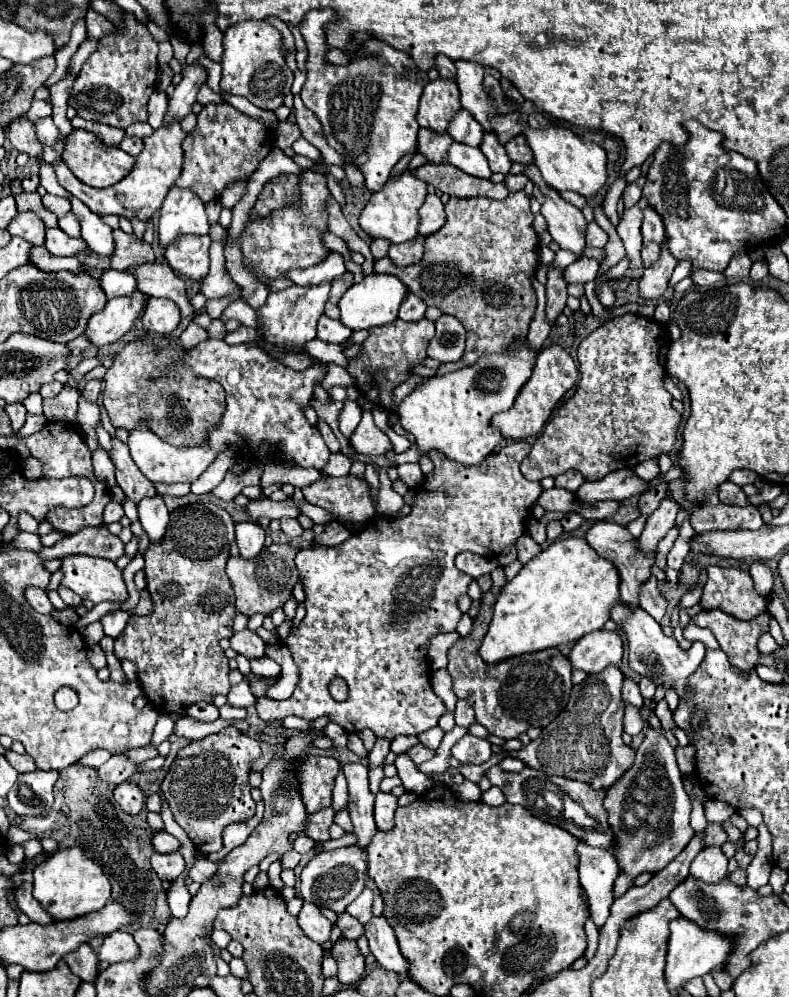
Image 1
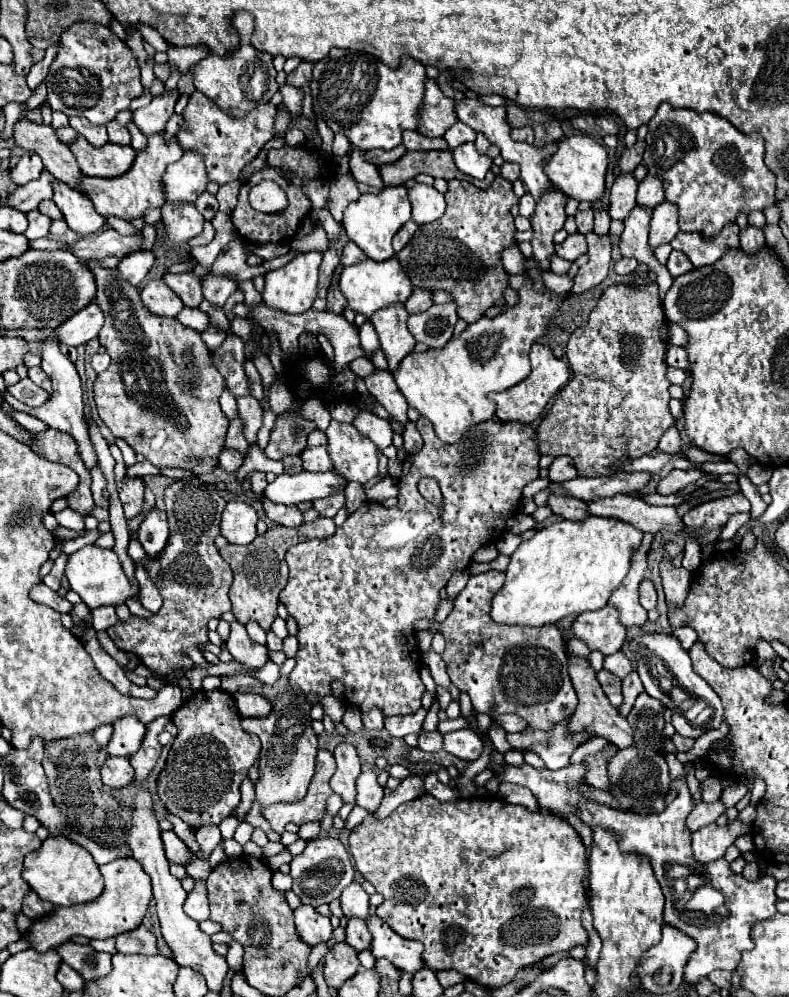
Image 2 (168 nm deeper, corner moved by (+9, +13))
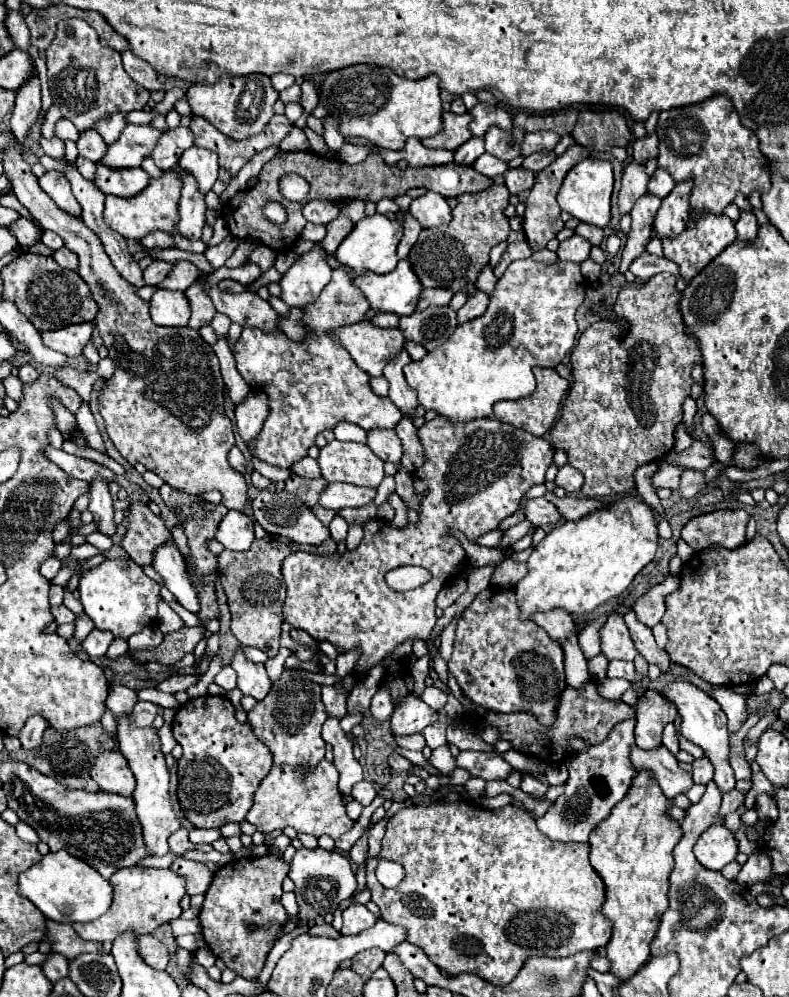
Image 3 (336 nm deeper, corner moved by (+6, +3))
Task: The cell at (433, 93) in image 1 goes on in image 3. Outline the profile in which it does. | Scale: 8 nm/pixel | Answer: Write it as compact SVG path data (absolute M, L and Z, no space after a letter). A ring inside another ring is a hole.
M444 114L444 130L438 132L436 136L432 138L424 138L422 144L428 146L428 148L444 148L444 150L456 150L460 148L468 138L472 138L472 132L470 132L470 124L472 122L472 114Z

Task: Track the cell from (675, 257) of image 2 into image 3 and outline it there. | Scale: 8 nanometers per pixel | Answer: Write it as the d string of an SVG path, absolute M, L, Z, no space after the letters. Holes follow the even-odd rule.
M644 252L640 254L632 264L630 264L630 272L636 276L636 278L642 278L642 280L648 280L652 278L654 274L660 274L660 272L672 272L676 278L680 278L678 274L678 266L666 258L660 258L660 256L654 256L650 252Z

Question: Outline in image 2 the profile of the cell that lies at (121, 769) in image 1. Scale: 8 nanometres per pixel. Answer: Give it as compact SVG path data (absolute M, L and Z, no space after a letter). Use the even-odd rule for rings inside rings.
M125 716L113 724L113 736L105 746L107 756L123 756L131 758L139 746L141 738L145 738L145 726L137 720L137 716Z

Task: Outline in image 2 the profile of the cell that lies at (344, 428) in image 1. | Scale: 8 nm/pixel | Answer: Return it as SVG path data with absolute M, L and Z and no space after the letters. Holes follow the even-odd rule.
M331 422L325 434L329 438L327 448L335 464L335 472L361 484L377 476L377 450L373 442L361 436L351 424Z

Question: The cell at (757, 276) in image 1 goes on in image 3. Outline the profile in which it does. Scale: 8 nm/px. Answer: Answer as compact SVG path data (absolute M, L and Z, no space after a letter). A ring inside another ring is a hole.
M740 210L740 220L736 222L740 240L754 240L758 234L758 222L752 210Z

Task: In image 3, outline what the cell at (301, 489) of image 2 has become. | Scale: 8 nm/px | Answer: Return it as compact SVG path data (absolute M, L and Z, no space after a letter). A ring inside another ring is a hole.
M328 484L328 488L320 494L320 504L326 508L334 508L336 512L340 508L360 508L374 500L376 490L374 488L360 488L352 484Z

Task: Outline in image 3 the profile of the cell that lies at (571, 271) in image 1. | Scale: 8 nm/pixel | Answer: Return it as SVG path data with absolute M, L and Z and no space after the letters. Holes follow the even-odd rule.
M574 234L572 238L560 242L560 248L556 250L556 254L558 254L560 260L566 260L566 262L578 262L578 264L580 264L580 262L584 262L584 260L588 258L590 248L592 248L592 244L590 244L588 240L584 240L582 236Z

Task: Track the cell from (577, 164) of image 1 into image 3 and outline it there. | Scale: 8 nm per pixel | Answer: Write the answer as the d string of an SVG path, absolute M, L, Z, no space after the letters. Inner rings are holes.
M588 158L576 164L564 178L560 192L558 192L558 204L564 212L570 216L578 218L580 222L606 228L610 224L610 198L612 198L612 188L614 188L614 174L612 166L608 160L598 160L598 158Z

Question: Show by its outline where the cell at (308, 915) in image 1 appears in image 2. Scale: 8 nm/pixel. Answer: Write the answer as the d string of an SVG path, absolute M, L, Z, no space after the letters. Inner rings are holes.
M301 904L295 910L295 926L297 926L297 934L301 936L301 940L305 940L309 946L313 946L321 940L329 940L331 932L333 932L329 916L319 914L309 904Z

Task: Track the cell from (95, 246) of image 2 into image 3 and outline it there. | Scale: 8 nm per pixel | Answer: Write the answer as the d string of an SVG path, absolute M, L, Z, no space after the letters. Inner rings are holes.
M60 248L60 250L52 252L52 258L54 258L62 268L68 268L68 270L76 270L76 268L78 268L76 254L74 254L74 252L68 252L68 248Z

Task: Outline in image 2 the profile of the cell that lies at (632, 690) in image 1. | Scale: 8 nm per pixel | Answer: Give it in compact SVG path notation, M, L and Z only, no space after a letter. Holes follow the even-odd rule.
M615 652L611 656L605 656L605 670L613 672L617 678L625 678L631 672L631 662L623 652Z

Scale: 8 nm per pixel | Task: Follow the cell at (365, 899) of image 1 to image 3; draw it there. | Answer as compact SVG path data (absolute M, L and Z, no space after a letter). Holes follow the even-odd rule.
M356 902L350 908L346 908L342 916L344 916L344 926L340 930L342 936L360 934L376 924L376 916L364 904L356 904Z

